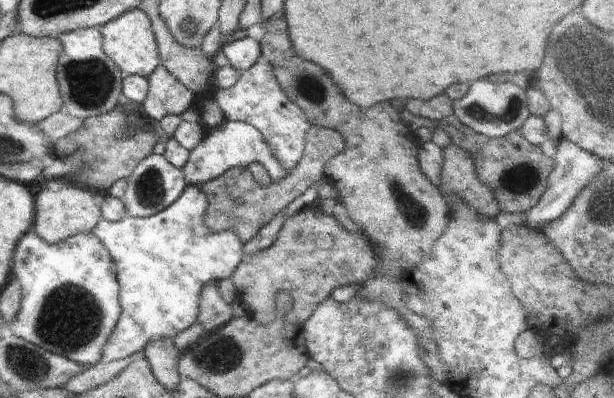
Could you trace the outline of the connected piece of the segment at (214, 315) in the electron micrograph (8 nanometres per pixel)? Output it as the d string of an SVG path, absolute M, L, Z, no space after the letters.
M208 281L200 291L198 321L205 333L212 333L233 318L232 309L218 292L218 281Z

